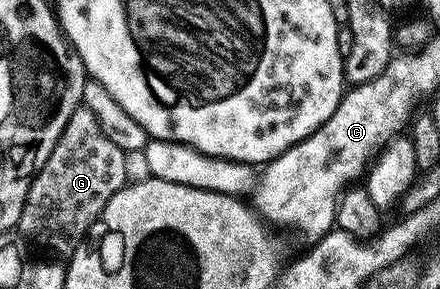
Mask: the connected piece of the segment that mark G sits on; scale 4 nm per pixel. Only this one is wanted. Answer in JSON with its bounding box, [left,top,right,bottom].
[20,105,126,252]

